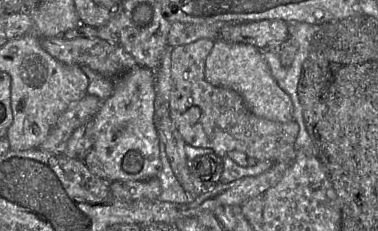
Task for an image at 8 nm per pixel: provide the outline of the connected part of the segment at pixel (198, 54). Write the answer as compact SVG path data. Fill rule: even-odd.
M199 39L193 43L174 47L171 53L171 93L170 115L184 141L196 148L209 148L220 157L225 157L230 151L238 150L257 161L270 160L274 163L290 164L297 155L294 144L299 126L296 121L278 122L255 115L246 105L243 97L233 89L210 84L205 78L206 58L214 46L210 39ZM198 106L201 109L199 119L191 119L188 109Z

